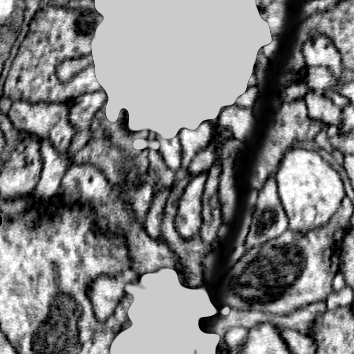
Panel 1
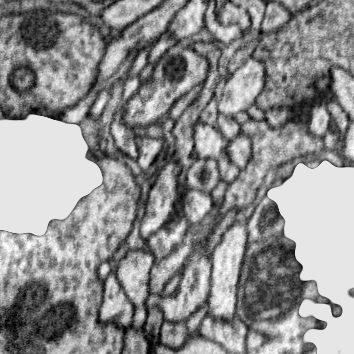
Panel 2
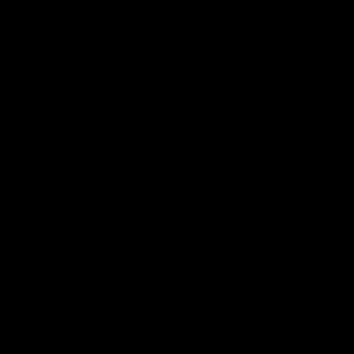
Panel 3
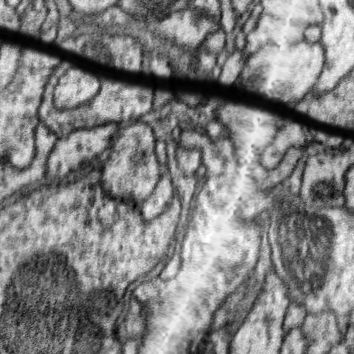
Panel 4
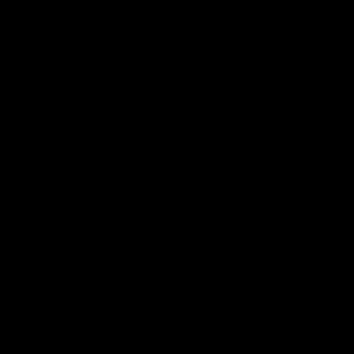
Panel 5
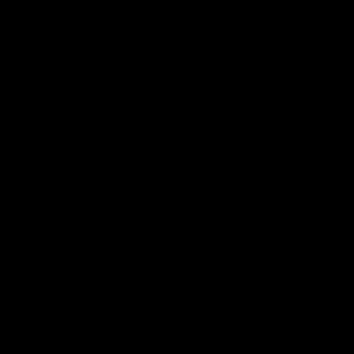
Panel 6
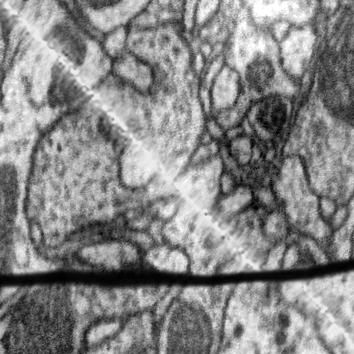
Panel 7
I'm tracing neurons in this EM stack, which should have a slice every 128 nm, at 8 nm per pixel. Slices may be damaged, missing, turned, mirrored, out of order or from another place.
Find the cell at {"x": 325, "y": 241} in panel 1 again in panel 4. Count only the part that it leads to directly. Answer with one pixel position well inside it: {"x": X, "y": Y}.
{"x": 326, "y": 252}

